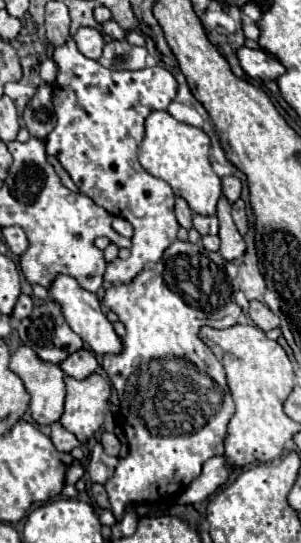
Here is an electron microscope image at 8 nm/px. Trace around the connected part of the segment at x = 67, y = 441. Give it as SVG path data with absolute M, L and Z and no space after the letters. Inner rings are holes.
M54 422L54 424L52 424L50 440L54 442L54 446L56 446L60 452L70 452L72 448L80 446L80 440L78 440L74 434L70 434L68 430L64 430L60 422Z

